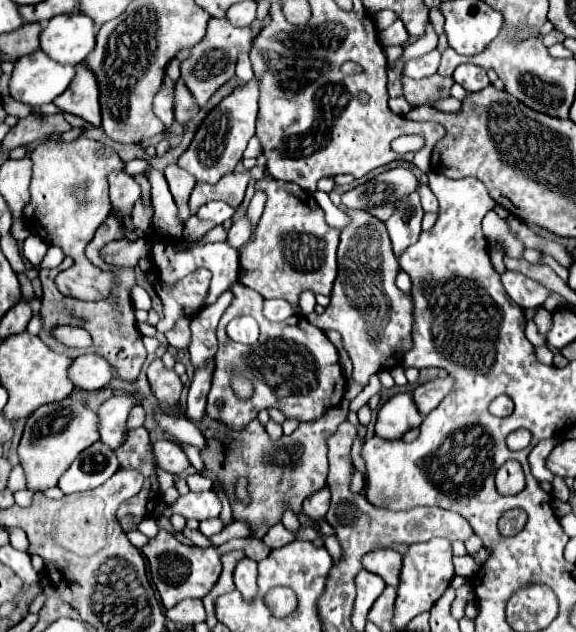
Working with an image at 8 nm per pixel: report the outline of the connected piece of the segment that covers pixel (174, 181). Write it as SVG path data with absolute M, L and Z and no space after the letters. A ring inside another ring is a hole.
M169 165L169 167L165 169L165 177L167 177L169 189L171 189L171 193L173 193L173 199L175 199L175 203L177 203L177 209L179 209L179 221L181 221L181 223L187 223L189 217L191 217L187 199L189 199L191 189L195 187L195 177L189 175L187 171L183 171L183 169L177 167L177 165Z

